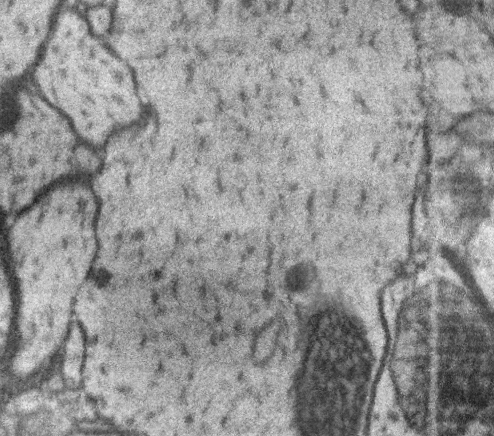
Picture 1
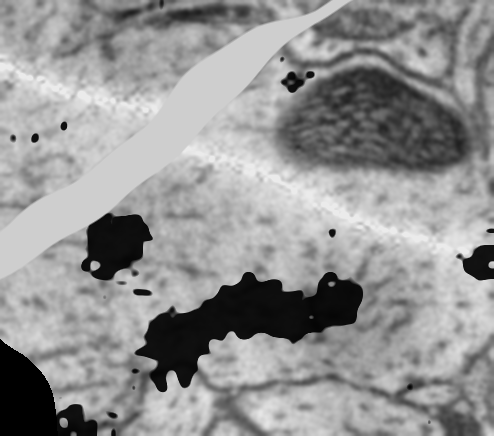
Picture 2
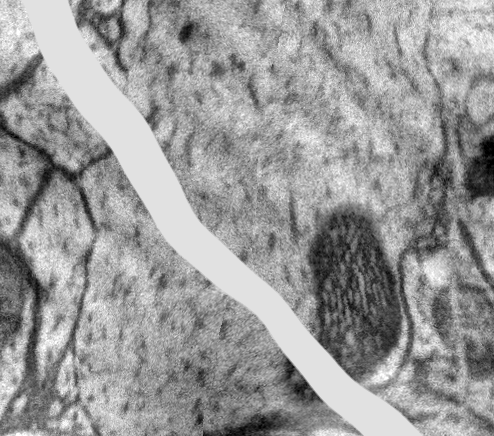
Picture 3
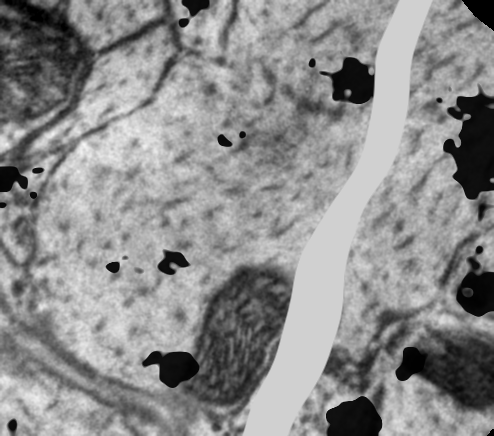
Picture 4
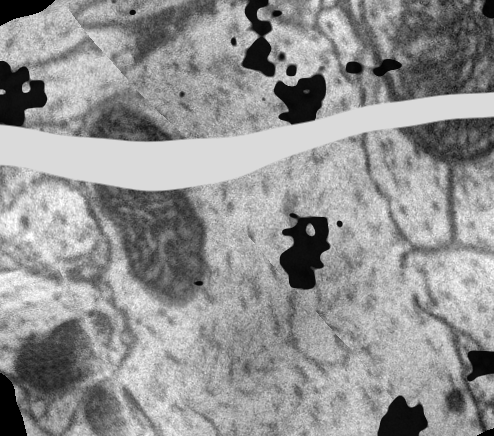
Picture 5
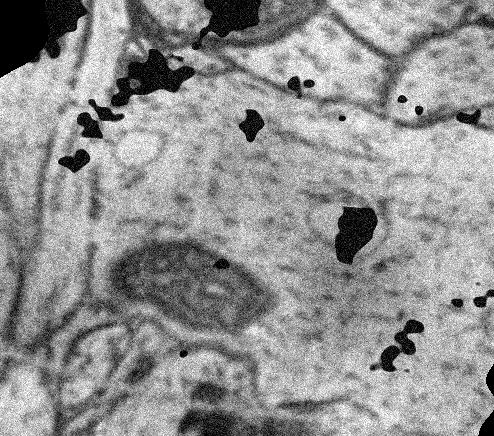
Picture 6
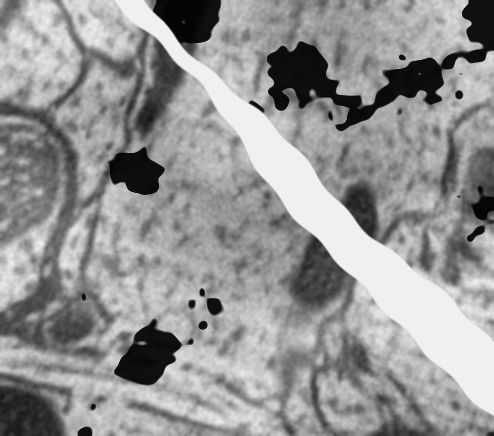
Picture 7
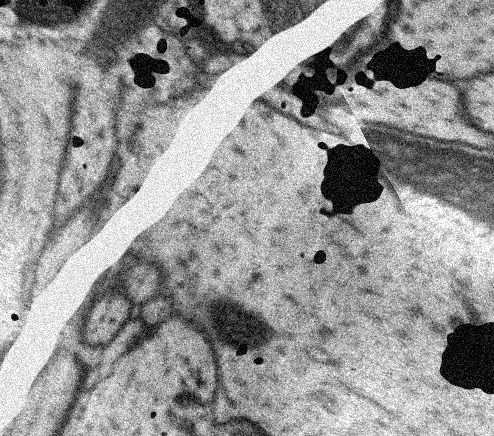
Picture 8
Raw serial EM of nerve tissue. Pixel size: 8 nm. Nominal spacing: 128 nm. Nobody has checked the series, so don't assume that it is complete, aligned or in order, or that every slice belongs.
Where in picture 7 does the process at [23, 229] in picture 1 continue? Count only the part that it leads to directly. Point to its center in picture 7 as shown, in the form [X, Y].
[92, 115]

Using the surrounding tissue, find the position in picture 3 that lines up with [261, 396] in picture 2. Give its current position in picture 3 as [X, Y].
[73, 215]

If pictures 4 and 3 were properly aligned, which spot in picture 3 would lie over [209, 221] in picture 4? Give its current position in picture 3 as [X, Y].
[246, 245]

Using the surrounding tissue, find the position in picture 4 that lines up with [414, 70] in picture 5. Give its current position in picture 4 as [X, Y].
[49, 104]

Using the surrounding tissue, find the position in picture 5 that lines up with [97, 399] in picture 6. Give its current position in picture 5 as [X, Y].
[33, 254]

